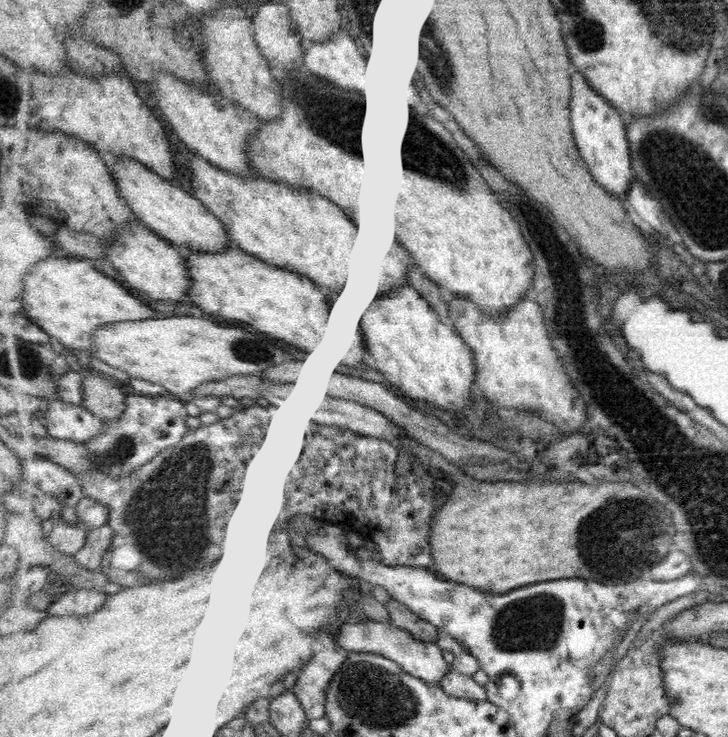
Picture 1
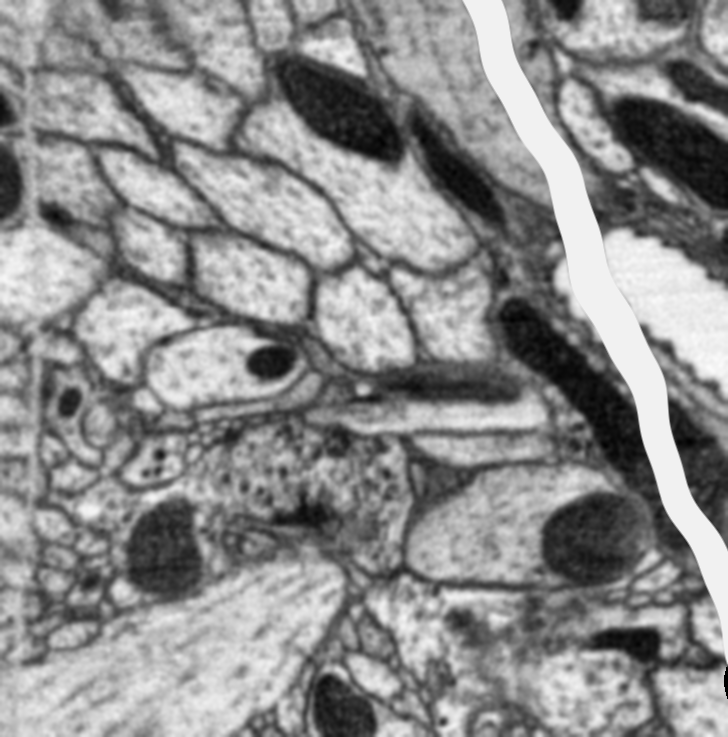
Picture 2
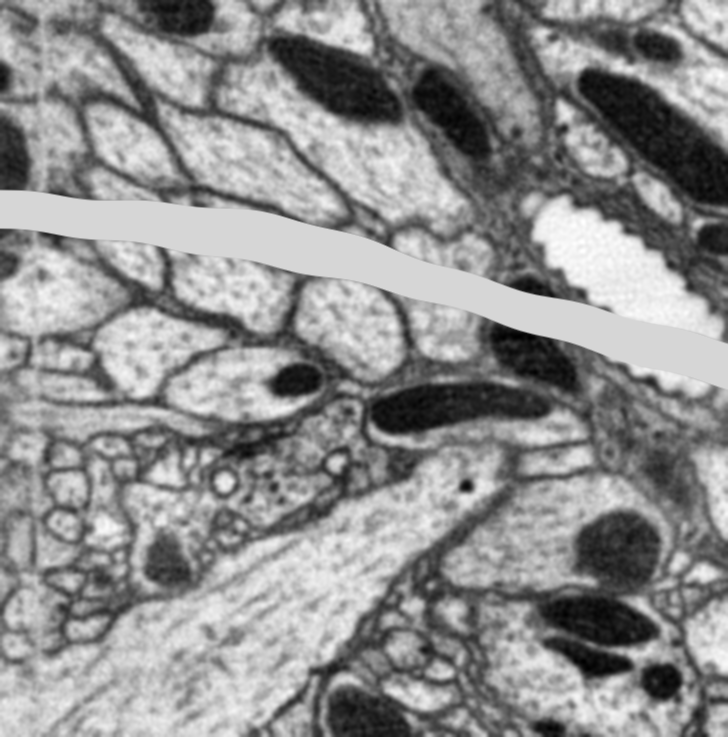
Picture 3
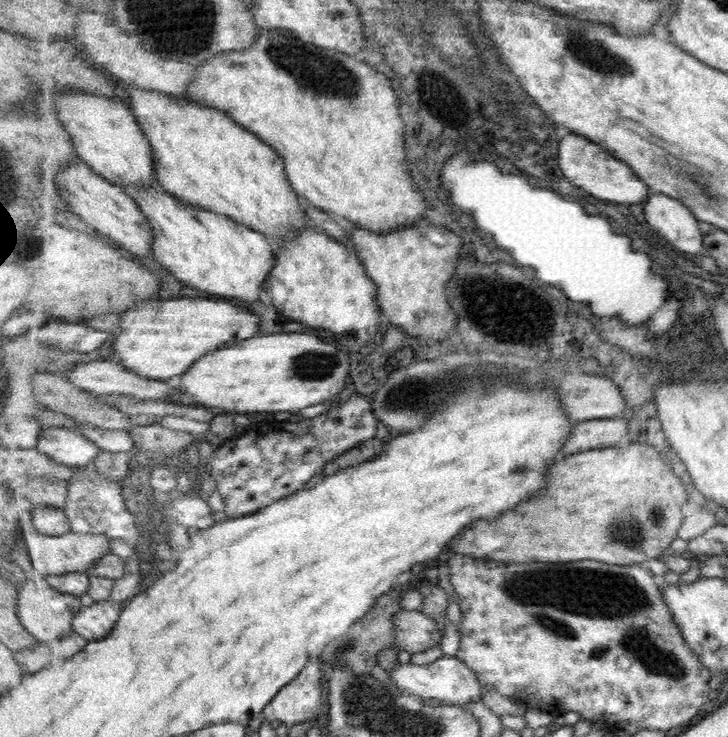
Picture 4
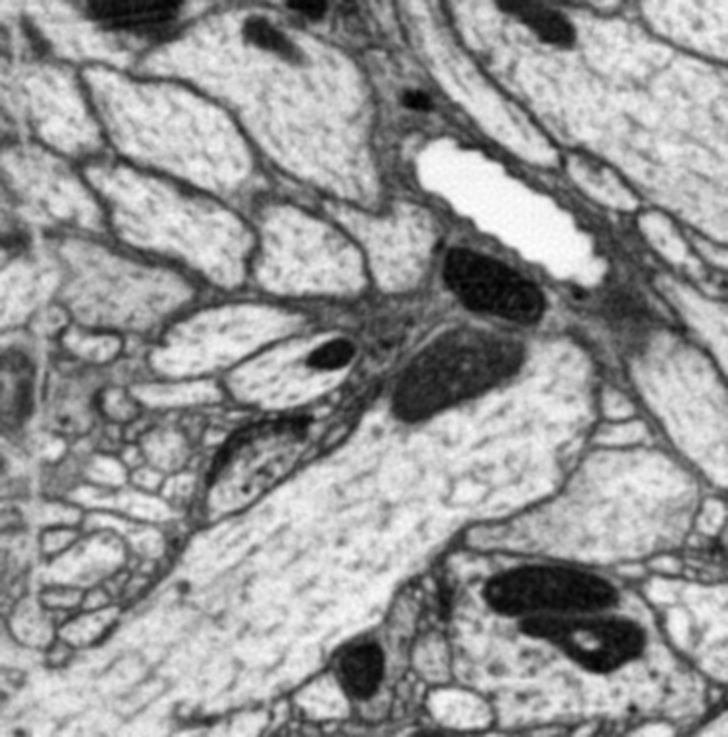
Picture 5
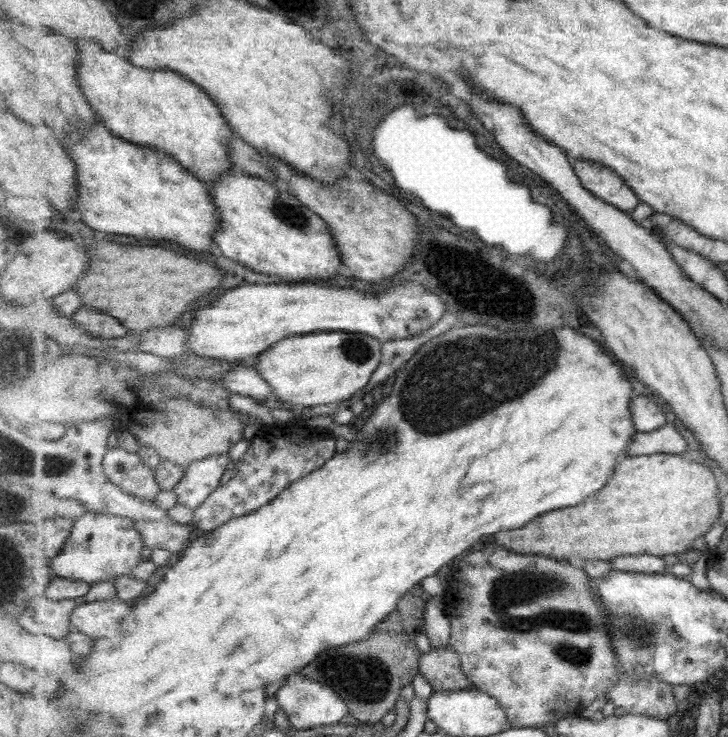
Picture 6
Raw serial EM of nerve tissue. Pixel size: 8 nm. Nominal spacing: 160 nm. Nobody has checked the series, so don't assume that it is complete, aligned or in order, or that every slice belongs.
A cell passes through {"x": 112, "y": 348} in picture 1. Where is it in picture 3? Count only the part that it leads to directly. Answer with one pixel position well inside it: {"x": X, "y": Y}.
{"x": 248, "y": 385}

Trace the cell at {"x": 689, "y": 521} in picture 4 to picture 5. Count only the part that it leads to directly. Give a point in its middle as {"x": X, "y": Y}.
{"x": 715, "y": 511}

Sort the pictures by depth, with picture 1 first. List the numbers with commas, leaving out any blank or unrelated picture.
1, 2, 3, 4, 5, 6

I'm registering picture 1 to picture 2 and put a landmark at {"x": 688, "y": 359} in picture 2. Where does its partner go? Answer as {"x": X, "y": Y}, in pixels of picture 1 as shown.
{"x": 686, "y": 392}

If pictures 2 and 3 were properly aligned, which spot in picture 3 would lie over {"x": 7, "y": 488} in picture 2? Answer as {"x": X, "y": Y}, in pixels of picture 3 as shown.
{"x": 12, "y": 484}

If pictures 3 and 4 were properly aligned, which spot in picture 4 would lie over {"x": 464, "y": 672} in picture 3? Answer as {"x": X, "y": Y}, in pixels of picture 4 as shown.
{"x": 459, "y": 647}

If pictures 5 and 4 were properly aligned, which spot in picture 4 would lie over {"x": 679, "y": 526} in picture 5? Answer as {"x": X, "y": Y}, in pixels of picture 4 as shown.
{"x": 675, "y": 526}

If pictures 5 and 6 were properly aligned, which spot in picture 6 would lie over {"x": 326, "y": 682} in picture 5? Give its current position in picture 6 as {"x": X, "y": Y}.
{"x": 312, "y": 684}

